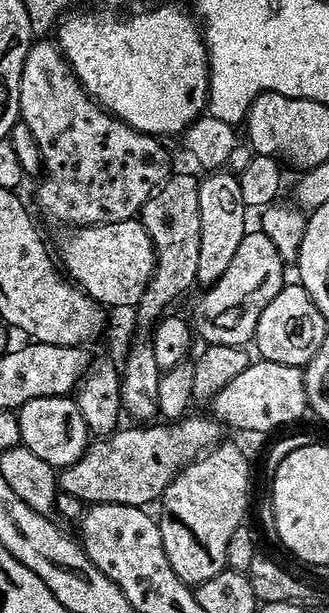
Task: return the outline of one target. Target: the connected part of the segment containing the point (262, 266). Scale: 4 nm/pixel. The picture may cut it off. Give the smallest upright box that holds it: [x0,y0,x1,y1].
[190,231,286,346]

